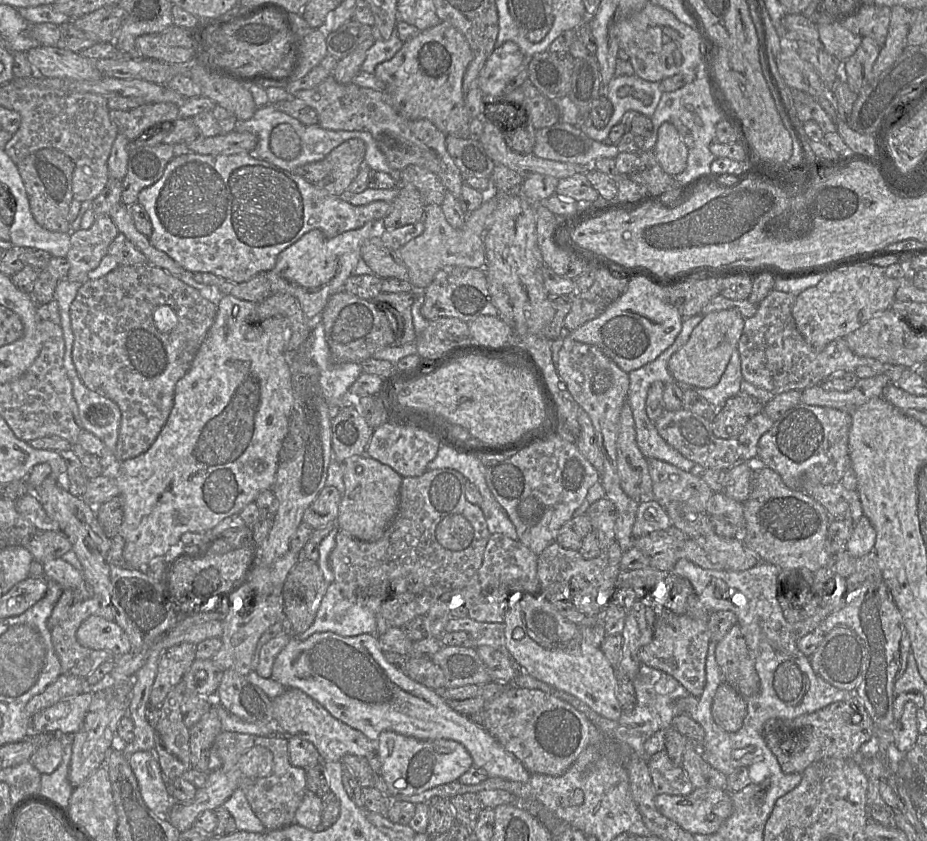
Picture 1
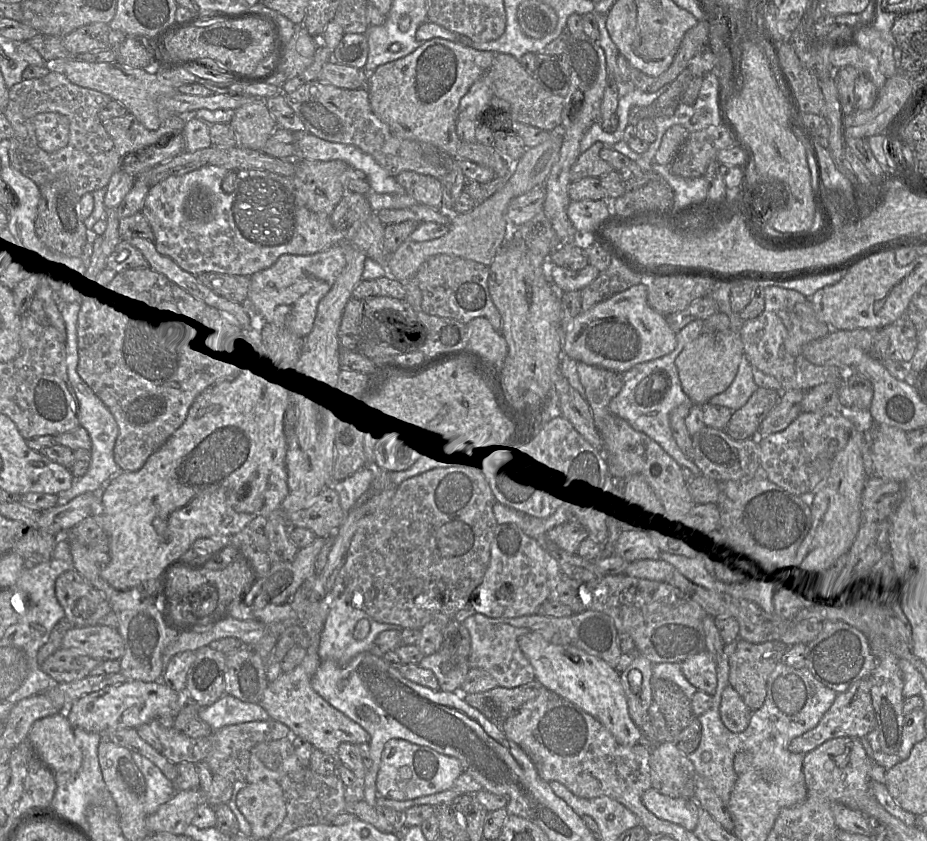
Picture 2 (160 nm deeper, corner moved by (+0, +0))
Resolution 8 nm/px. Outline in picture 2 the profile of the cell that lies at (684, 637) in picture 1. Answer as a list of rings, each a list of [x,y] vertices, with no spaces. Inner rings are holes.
[[[704,650],[680,663],[685,678],[699,691],[714,694],[717,686],[717,665],[713,656]]]

